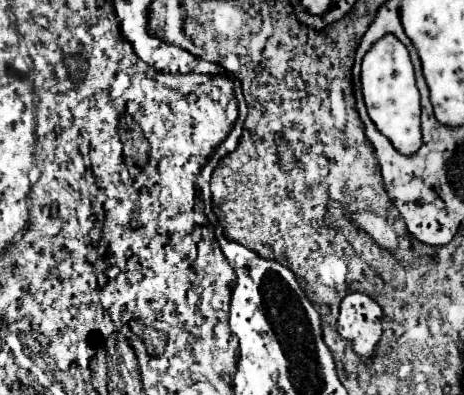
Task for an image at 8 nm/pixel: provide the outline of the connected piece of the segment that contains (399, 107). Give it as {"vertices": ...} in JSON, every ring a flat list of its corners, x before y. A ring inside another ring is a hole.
{"vertices":[[383,36,383,40,371,46,371,50,365,54,361,66,361,82,369,118,375,122,379,132,383,132,401,154,417,152,421,146,419,90,415,86,409,52,395,36]]}

